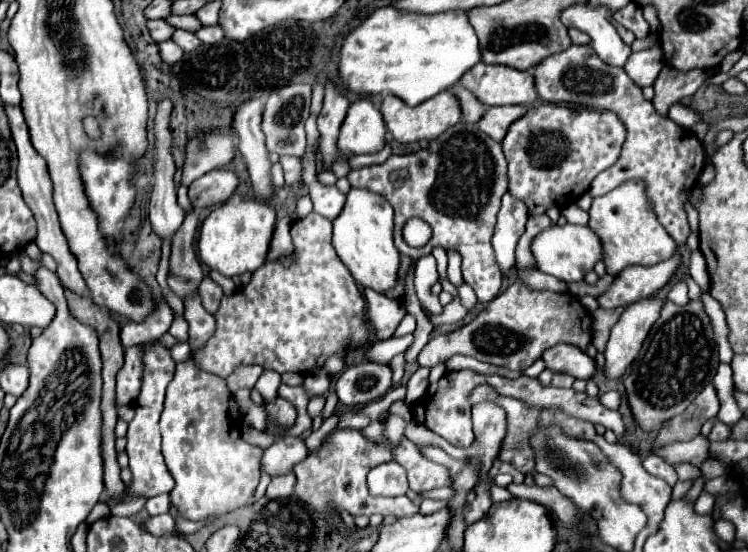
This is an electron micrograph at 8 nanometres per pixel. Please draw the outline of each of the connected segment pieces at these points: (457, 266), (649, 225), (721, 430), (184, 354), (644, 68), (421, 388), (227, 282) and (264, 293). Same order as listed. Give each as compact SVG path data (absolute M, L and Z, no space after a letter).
M449 248L449 250L447 250L447 258L449 258L447 278L449 278L455 286L459 286L459 284L463 282L463 278L461 278L461 254L459 254L457 250Z
M627 182L617 190L611 190L605 196L593 200L589 210L589 228L599 236L603 246L603 262L607 266L607 274L617 276L625 266L641 264L655 266L675 252L675 242L667 234L667 230L657 222L647 196L643 182Z
M717 422L709 434L709 440L711 442L719 442L719 440L729 440L731 438L731 426L723 424L723 422Z
M181 342L181 344L171 348L171 356L175 362L187 362L191 356L191 346L187 342Z
M653 46L649 50L633 52L625 64L625 72L639 86L651 86L665 66L661 46Z
M419 368L407 382L407 394L405 394L405 404L407 406L413 406L427 390L429 382L427 382L427 376L429 376L429 370L427 368Z
M211 270L211 272L209 272L209 278L211 278L211 280L215 280L215 282L223 288L223 292L225 292L225 294L231 294L231 292L235 290L233 280L231 280L231 278L227 278L227 276L223 276L223 274L217 274L215 270Z
M309 214L291 226L291 238L295 248L293 262L289 266L285 266L281 260L271 260L253 272L253 278L247 286L239 288L231 296L223 296L221 306L215 314L215 334L199 352L193 354L195 364L201 370L227 378L237 366L261 364L263 368L275 370L279 374L303 374L315 370L315 366L321 368L335 354L349 356L371 346L371 328L365 316L365 298L331 246L331 222L319 214Z

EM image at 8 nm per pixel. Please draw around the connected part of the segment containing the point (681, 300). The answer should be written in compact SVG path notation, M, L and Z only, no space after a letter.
M675 282L667 294L669 300L673 300L675 304L687 304L689 296L687 296L687 284L685 282Z

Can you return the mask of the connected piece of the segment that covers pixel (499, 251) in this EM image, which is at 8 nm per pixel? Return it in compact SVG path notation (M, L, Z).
M513 194L503 196L501 210L497 214L497 226L493 234L493 250L503 274L515 266L515 246L525 230L529 210Z

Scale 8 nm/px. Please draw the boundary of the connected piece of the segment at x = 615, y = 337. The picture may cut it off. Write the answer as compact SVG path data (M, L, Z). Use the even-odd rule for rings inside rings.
M657 296L641 298L625 308L619 322L611 328L611 336L605 350L605 374L607 378L619 378L639 354L639 348L649 334L649 328L659 318L663 300Z

